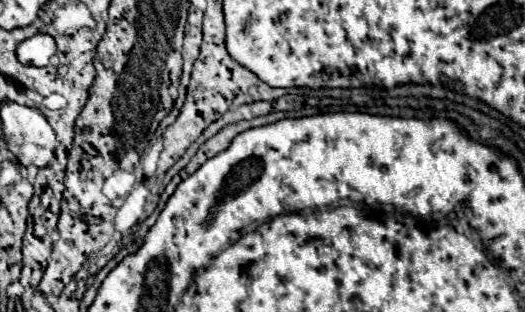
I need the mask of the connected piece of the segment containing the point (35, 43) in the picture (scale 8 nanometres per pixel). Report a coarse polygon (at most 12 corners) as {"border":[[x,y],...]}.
{"border":[[45,33],[25,39],[17,59],[25,65],[49,65],[57,47]]}

